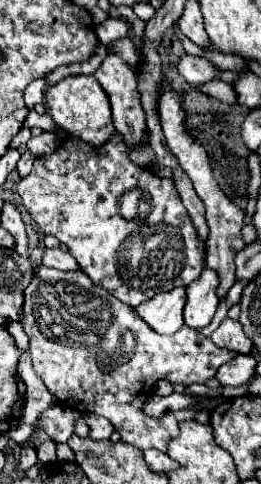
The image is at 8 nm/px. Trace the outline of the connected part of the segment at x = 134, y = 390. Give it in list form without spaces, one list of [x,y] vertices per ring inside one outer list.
[[[38,267],[32,283],[24,289],[24,319],[20,319],[20,323],[30,337],[34,371],[40,375],[40,379],[58,399],[58,403],[80,413],[88,411],[106,417],[120,433],[124,443],[130,443],[142,451],[152,447],[158,451],[166,451],[168,441],[178,435],[176,423],[184,419],[184,415],[166,415],[164,419],[152,419],[144,415],[142,405],[154,393],[154,385],[160,379],[168,379],[170,383],[178,385],[206,383],[216,375],[220,365],[236,357],[236,353],[216,347],[210,337],[186,325],[182,325],[174,335],[156,335],[134,313],[132,307],[120,303],[114,295],[94,285],[82,271],[66,273],[58,269]]]

